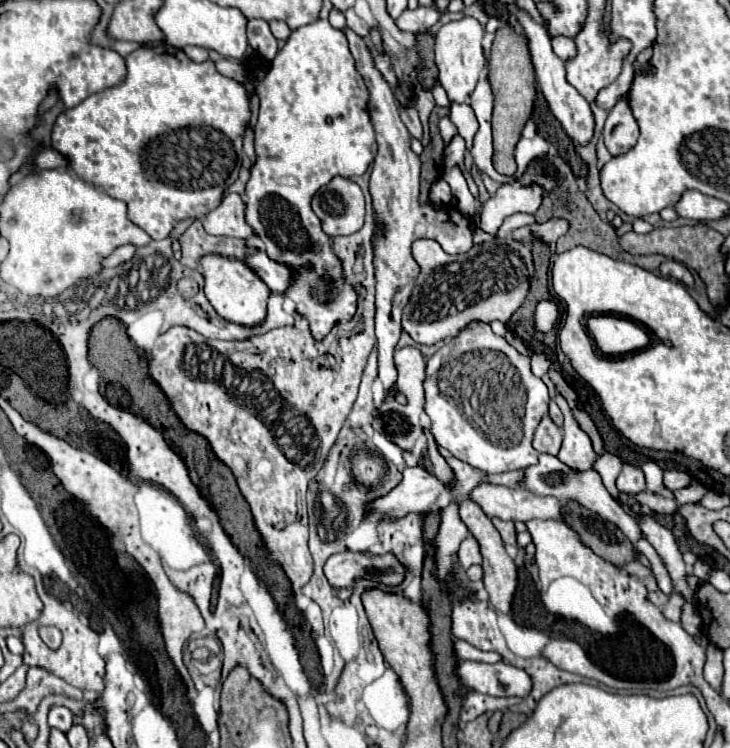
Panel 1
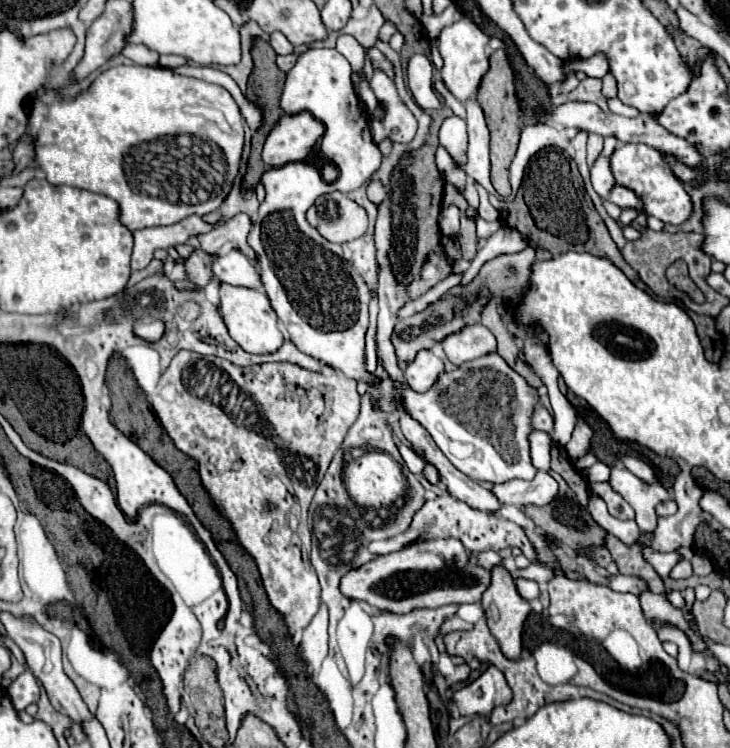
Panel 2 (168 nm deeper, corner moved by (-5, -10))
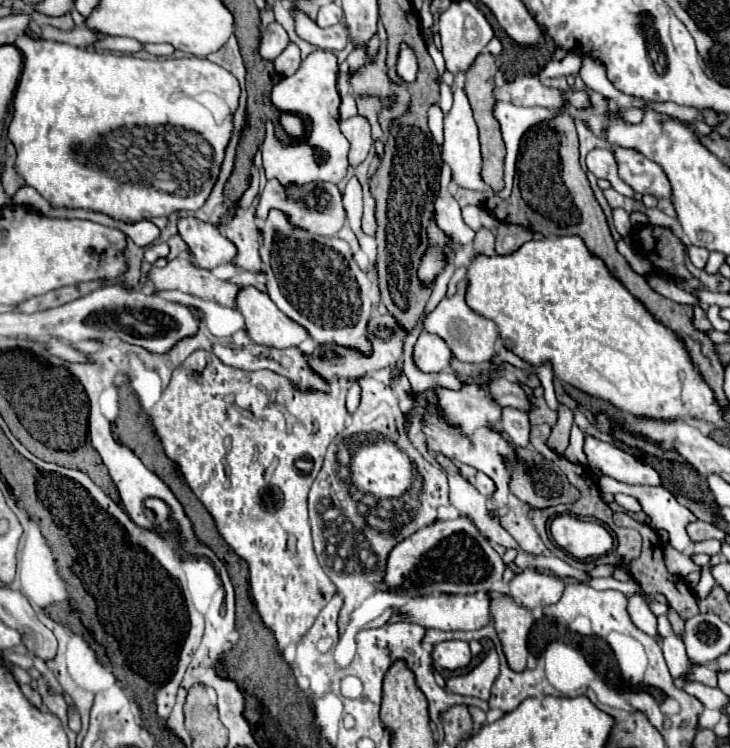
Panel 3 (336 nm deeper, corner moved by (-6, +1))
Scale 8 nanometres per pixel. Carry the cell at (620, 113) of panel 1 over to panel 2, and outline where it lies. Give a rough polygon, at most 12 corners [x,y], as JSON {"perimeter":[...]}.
{"perimeter":[[620,143],[610,169],[644,211],[670,225],[694,203],[660,153]]}

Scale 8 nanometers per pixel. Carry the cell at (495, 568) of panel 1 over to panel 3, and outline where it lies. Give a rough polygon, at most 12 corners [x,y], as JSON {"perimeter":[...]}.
{"perimeter":[[491,596],[507,664],[527,668],[533,616],[511,596]]}

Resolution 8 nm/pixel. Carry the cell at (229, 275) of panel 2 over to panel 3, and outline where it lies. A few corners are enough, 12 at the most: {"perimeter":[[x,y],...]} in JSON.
{"perimeter":[[177,220],[197,268],[233,262],[237,248],[217,226]]}

